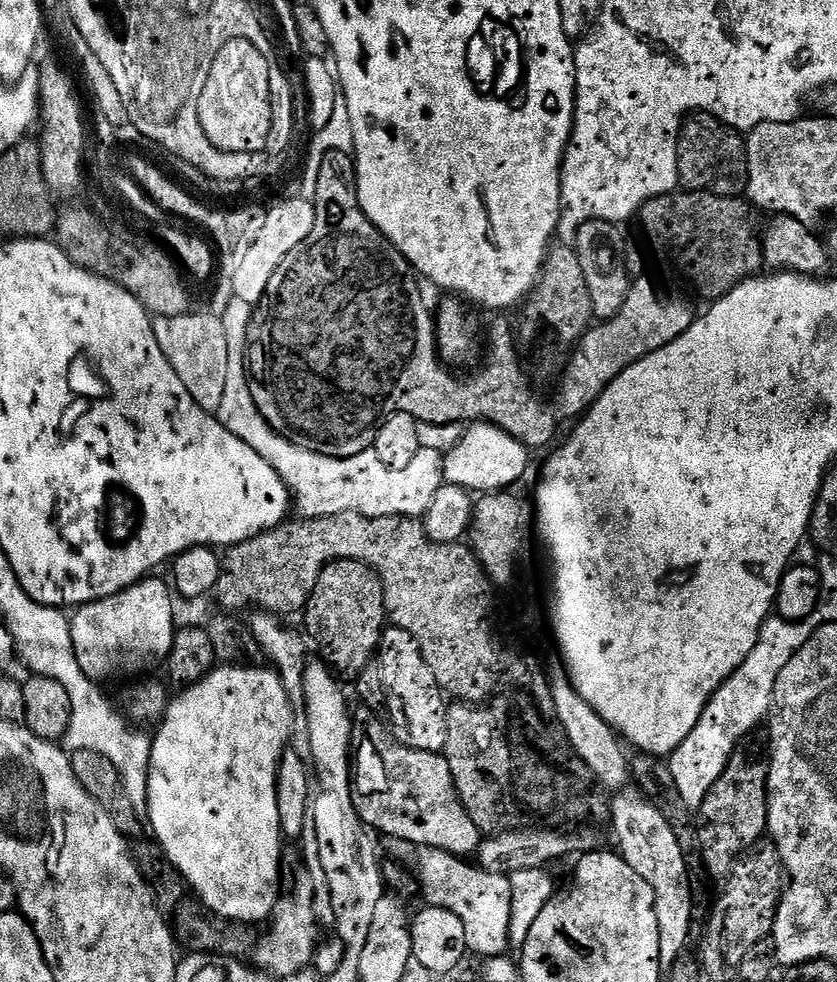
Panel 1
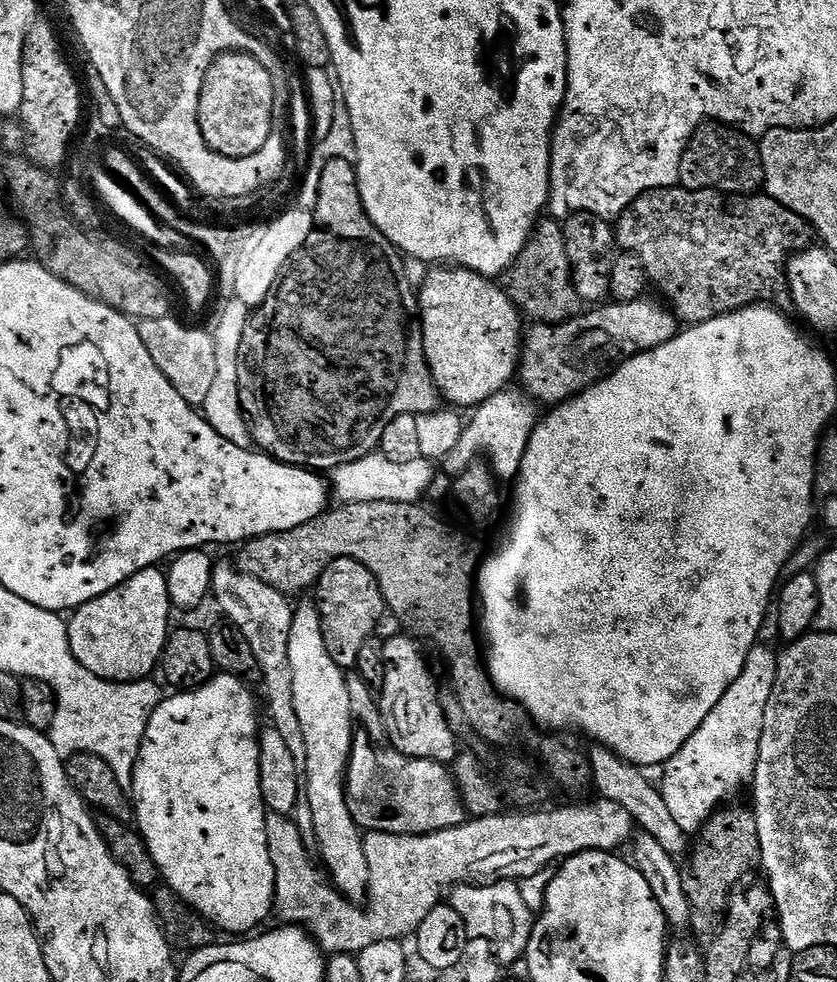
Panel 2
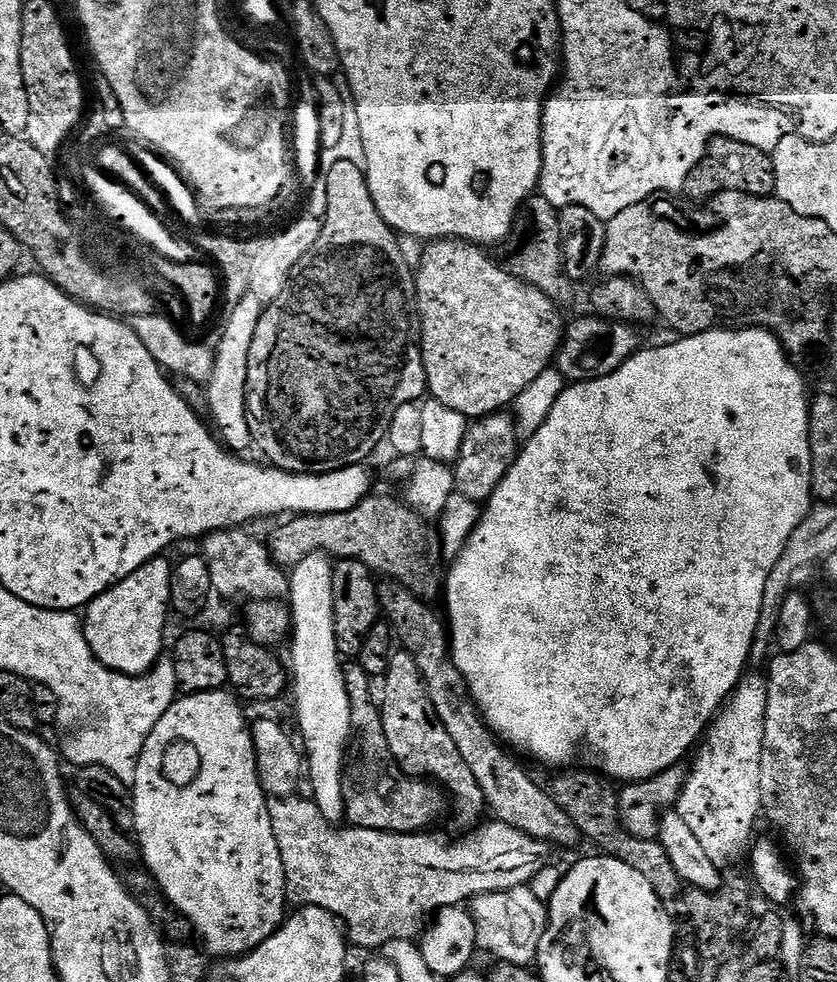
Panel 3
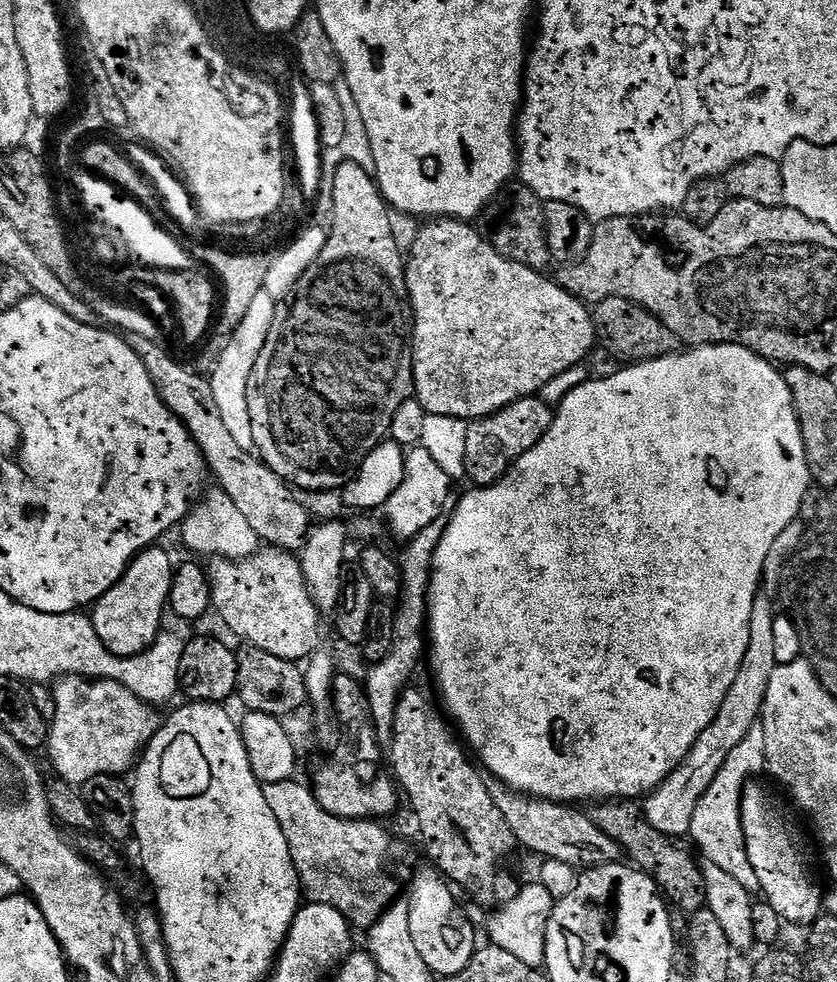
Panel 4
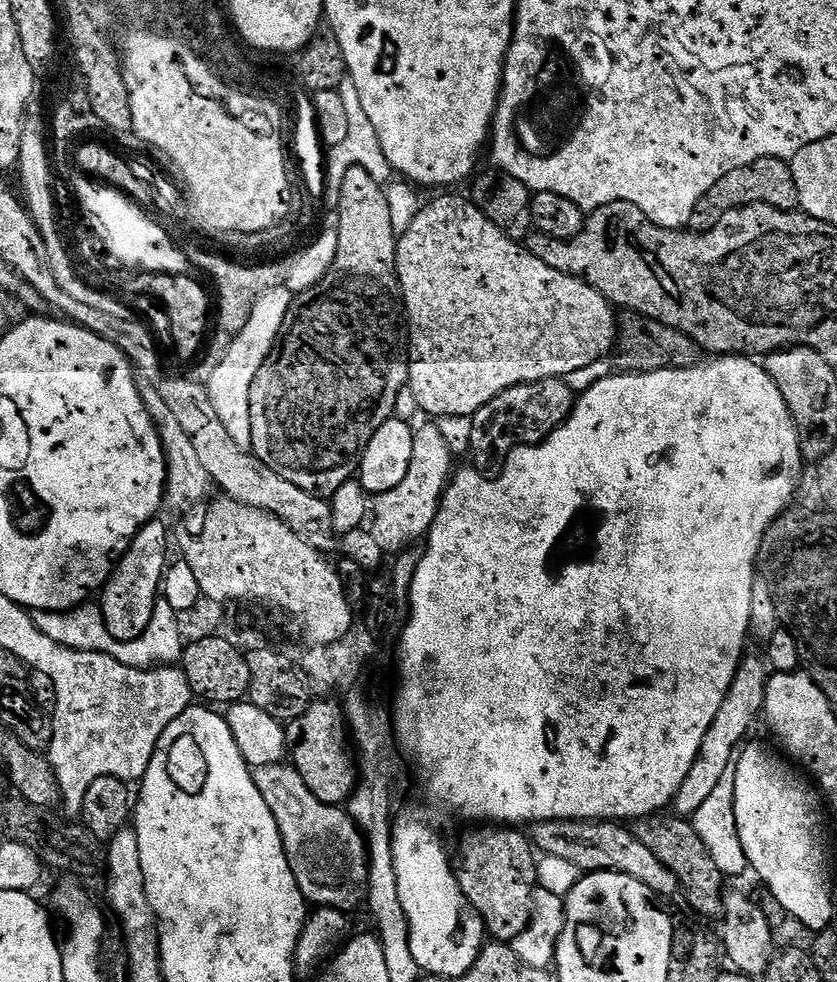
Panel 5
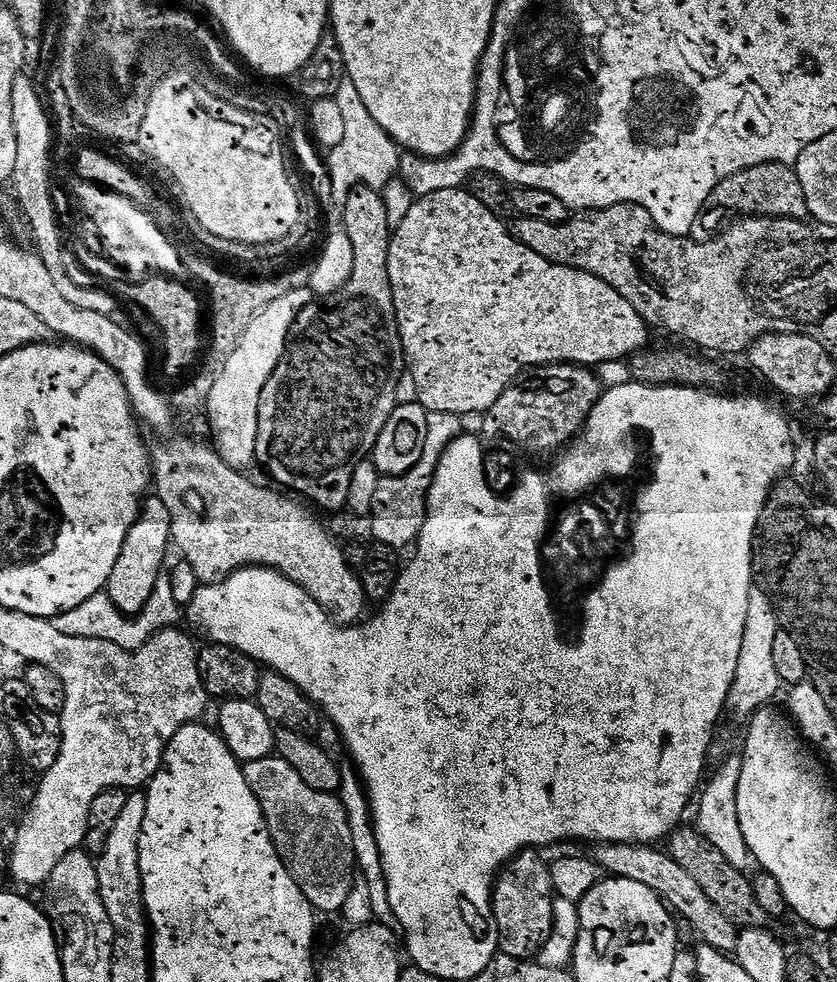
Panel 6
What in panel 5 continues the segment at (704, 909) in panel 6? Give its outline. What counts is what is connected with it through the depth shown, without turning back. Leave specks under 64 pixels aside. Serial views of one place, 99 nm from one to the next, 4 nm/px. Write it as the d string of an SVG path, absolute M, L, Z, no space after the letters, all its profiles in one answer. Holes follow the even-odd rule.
M551 820L535 825L530 839L543 855L562 858L578 866L581 873L617 872L638 878L657 897L681 895L678 878L661 862L658 854L646 850L642 842L623 823L607 820Z

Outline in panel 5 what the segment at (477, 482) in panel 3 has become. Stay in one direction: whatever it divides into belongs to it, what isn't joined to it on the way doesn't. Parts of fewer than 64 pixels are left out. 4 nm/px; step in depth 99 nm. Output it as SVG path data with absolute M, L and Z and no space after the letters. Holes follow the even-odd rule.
M564 378L519 384L498 394L498 398L494 398L489 404L482 406L482 410L471 416L470 452L471 455L476 455L475 463L480 465L488 464L491 460L499 461L521 444L541 444L568 419L573 403L573 390Z

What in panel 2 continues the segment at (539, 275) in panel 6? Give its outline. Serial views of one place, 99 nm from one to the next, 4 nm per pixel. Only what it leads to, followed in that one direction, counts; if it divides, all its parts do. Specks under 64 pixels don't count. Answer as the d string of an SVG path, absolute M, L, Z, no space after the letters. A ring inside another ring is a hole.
M436 266L429 271L426 284L418 290L424 349L430 374L441 397L460 410L477 409L480 404L507 389L520 371L522 349L526 343L526 324L515 299L496 284L499 283L495 279L480 276L469 268Z

